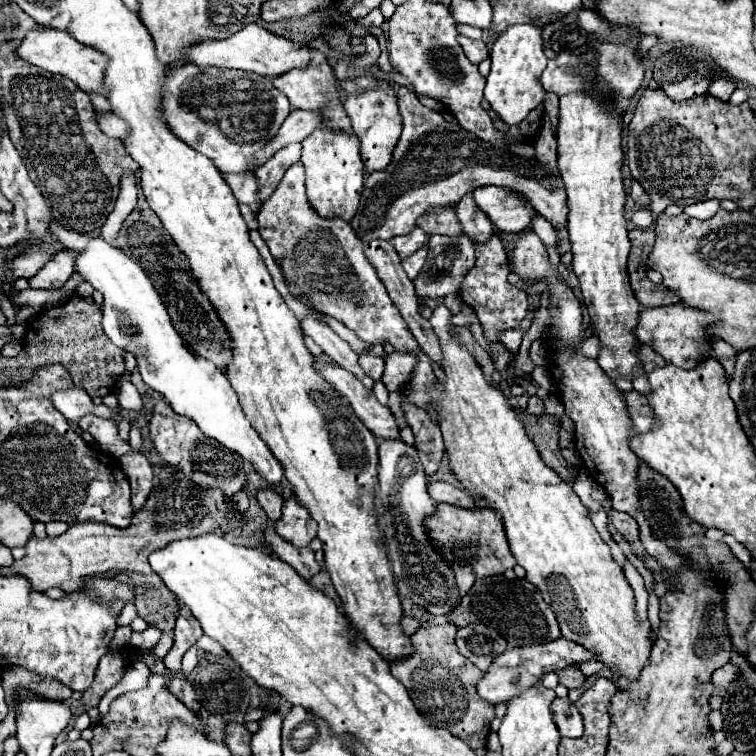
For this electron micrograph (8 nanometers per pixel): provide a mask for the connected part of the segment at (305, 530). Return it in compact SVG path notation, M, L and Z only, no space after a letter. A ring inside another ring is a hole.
M291 497L283 503L283 515L275 523L275 531L287 543L307 547L317 537L317 523L309 517L307 509L301 507L295 497Z

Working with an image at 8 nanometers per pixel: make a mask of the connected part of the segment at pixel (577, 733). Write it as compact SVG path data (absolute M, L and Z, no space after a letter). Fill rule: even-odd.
M553 699L551 713L561 737L577 739L583 735L583 717L569 699Z

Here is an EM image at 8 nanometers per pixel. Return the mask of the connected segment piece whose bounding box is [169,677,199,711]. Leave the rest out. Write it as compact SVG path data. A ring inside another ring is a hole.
M171 679L169 681L169 689L171 693L181 701L185 703L191 711L199 711L199 701L197 701L197 693L193 689L193 685L187 681L187 679Z

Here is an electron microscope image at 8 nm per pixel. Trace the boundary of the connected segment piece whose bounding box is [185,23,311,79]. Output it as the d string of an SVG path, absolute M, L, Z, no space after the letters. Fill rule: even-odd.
M249 23L235 35L223 41L203 41L191 49L187 49L185 61L197 63L199 67L227 67L227 69L241 69L251 71L263 77L279 77L291 69L307 69L311 63L309 51L303 43L273 35L271 31L259 27L257 23Z

